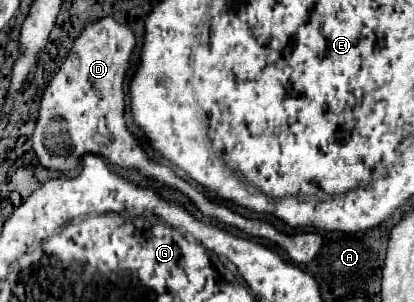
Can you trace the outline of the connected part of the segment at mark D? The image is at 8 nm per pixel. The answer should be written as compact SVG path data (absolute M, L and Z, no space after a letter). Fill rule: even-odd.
M101 17L99 21L85 25L85 29L75 39L73 49L69 51L67 59L63 61L61 69L53 75L53 79L49 81L41 97L39 117L37 117L33 137L31 137L31 147L41 167L49 171L73 171L81 165L83 155L95 153L103 157L105 161L109 161L111 165L117 165L123 169L135 169L139 171L139 175L157 181L161 187L183 193L203 215L219 223L235 227L247 233L249 237L269 239L271 243L285 249L285 253L291 257L295 265L311 263L323 243L319 231L301 230L295 235L285 235L265 221L245 219L239 213L233 213L223 203L209 201L203 191L179 179L167 165L147 159L139 141L125 127L123 81L125 81L127 63L133 53L133 47L135 47L133 31L127 29L125 25L119 25L113 17Z

